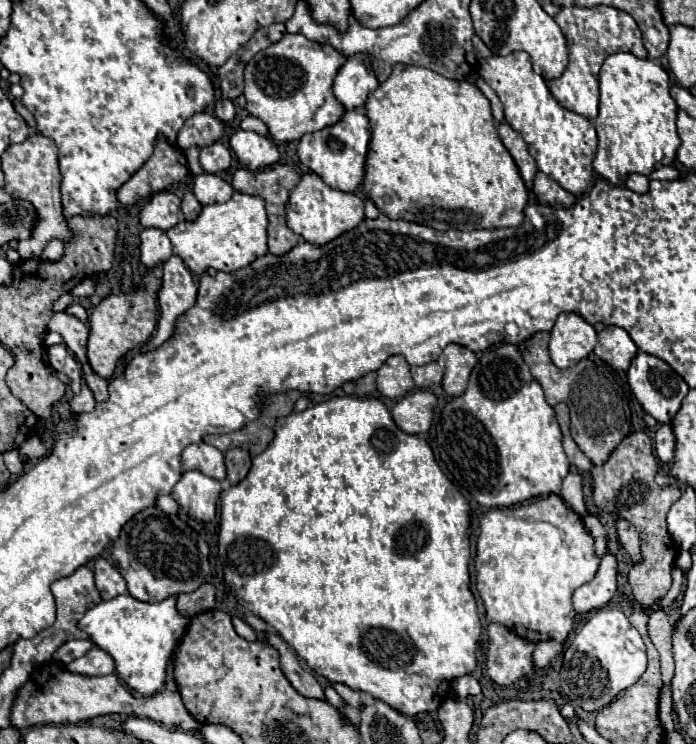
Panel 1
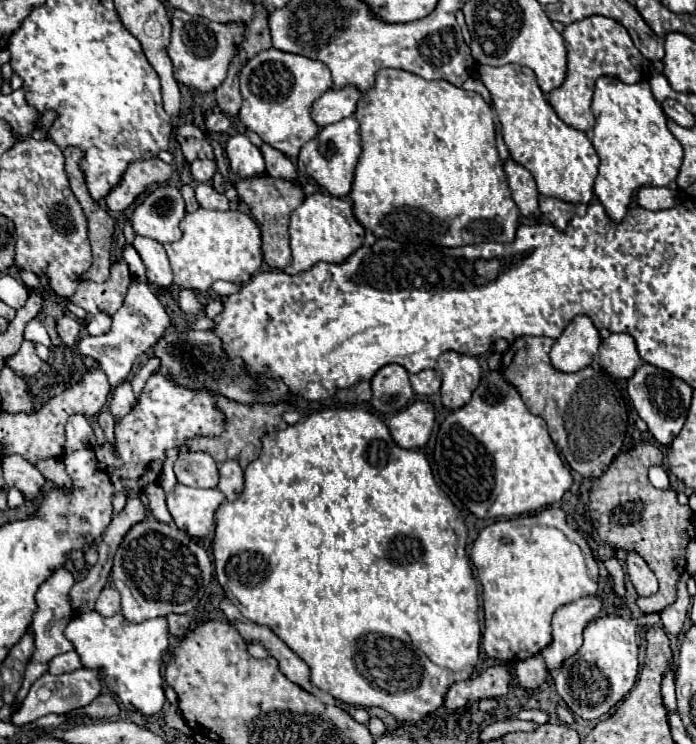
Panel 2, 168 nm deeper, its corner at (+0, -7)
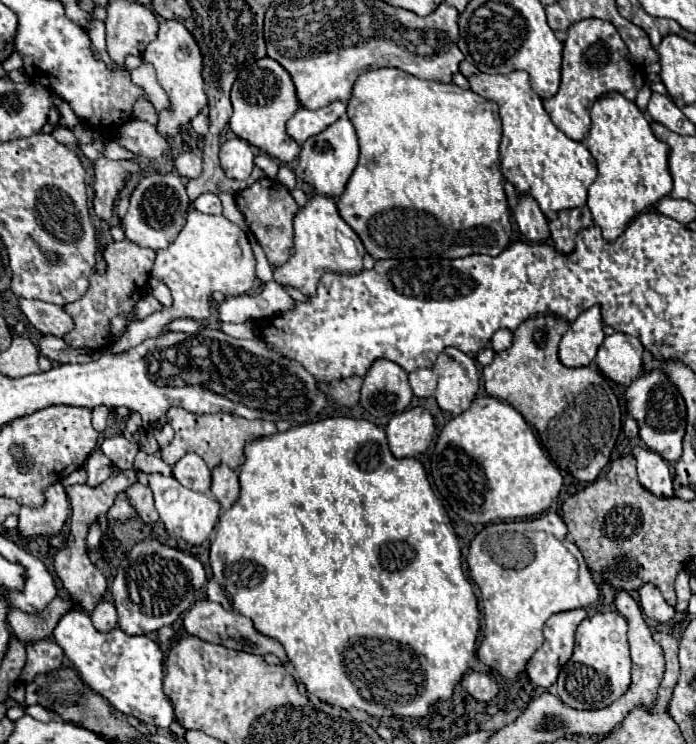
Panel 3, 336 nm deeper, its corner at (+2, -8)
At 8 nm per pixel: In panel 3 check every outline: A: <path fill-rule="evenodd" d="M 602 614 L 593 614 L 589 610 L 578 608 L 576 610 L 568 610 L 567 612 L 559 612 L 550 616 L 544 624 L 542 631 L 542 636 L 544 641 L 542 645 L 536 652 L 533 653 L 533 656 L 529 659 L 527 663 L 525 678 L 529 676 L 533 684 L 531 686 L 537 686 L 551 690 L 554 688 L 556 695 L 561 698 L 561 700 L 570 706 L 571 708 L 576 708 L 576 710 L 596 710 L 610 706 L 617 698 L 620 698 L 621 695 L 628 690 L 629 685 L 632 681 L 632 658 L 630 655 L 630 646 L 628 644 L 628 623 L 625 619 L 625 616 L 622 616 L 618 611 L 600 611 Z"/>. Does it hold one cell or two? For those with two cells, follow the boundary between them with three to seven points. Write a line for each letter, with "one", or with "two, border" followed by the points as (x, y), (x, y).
A: two, border (589, 612), (576, 626), (573, 636), (572, 654), (560, 667), (554, 688)

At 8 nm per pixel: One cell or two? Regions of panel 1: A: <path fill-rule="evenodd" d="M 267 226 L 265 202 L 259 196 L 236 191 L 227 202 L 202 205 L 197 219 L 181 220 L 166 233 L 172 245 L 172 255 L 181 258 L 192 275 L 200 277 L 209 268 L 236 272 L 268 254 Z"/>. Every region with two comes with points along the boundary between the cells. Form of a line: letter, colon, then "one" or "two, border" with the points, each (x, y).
A: one

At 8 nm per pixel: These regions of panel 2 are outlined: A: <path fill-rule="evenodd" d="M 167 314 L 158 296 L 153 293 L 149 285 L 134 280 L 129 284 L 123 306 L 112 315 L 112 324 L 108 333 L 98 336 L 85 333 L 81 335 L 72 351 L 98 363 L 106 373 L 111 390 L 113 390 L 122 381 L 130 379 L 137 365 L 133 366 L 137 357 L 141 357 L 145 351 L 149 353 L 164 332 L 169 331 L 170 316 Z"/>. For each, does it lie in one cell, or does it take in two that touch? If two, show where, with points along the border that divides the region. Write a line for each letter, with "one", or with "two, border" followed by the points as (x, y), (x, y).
A: one

